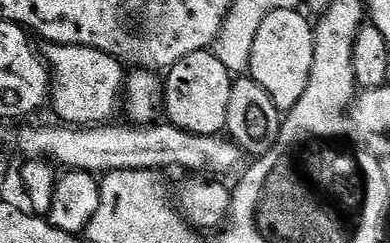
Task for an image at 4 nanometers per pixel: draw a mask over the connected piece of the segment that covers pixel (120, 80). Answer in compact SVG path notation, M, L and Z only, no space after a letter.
M47 44L44 49L44 60L52 74L50 95L57 120L67 127L93 127L109 122L114 112L119 112L124 101L124 86L128 76L121 61L108 55L101 47L80 47L79 45Z

